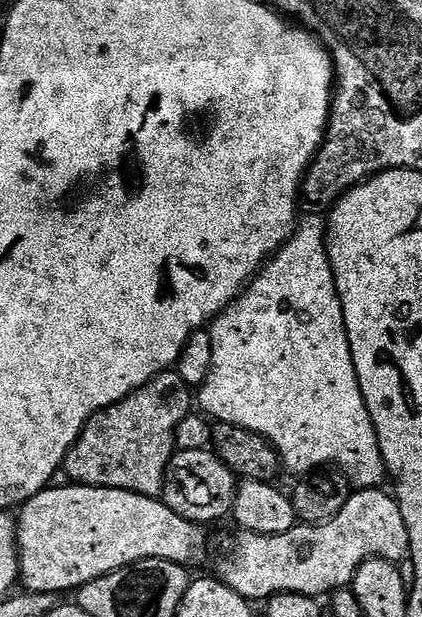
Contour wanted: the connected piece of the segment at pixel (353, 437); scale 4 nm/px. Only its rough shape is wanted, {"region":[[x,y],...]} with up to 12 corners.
{"region":[[311,212],[209,333],[208,419],[388,481]]}

